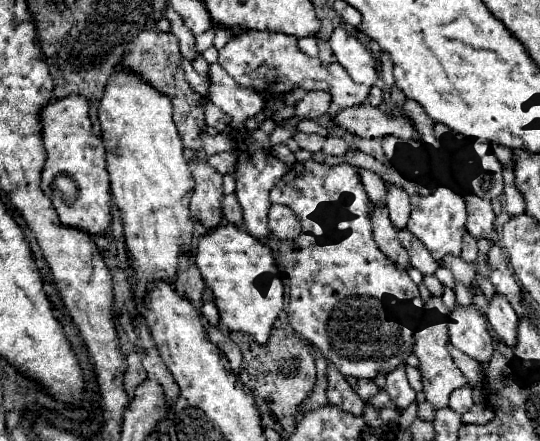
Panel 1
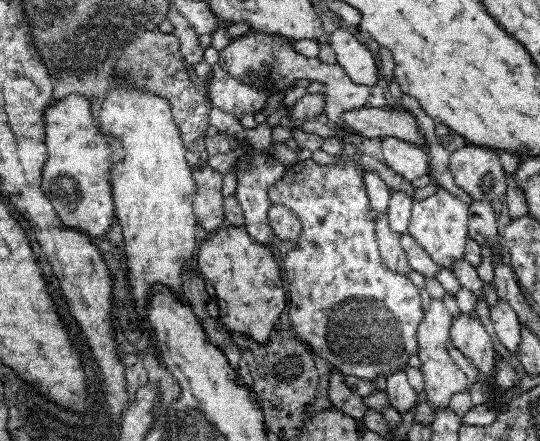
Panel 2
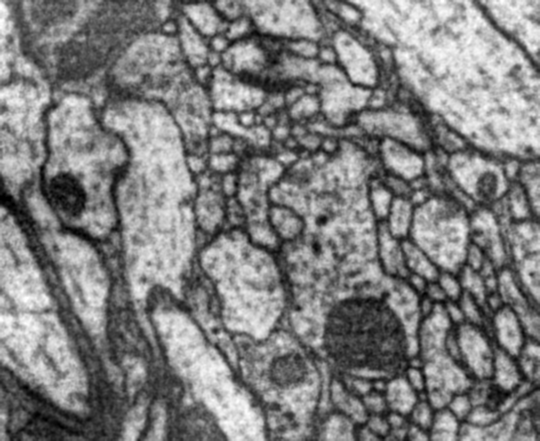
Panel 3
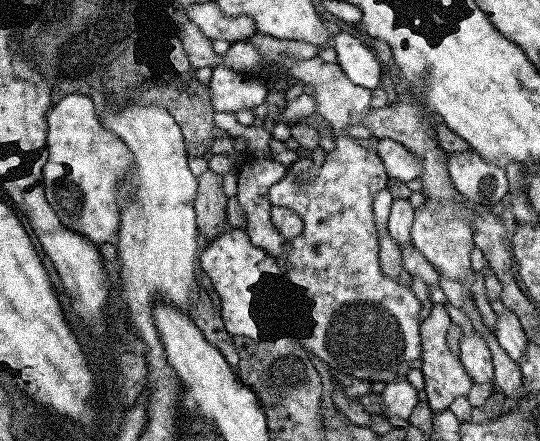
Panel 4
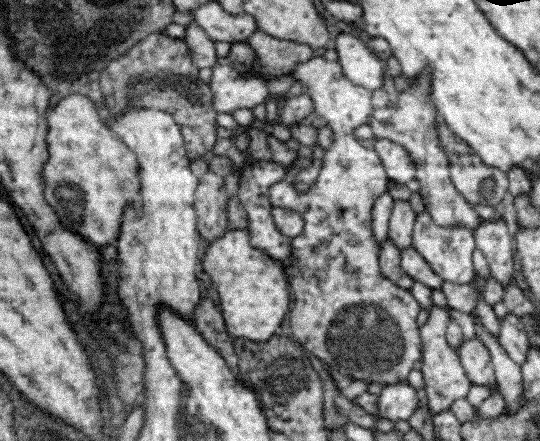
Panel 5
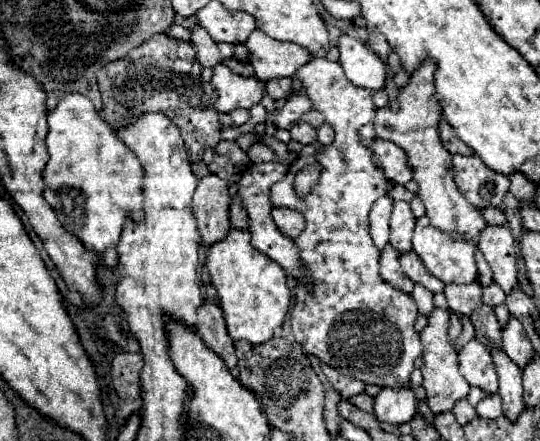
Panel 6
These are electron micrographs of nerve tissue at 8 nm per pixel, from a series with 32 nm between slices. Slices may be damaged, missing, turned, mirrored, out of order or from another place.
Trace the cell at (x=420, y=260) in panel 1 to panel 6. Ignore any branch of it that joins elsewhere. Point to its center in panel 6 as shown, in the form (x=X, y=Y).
(x=411, y=265)

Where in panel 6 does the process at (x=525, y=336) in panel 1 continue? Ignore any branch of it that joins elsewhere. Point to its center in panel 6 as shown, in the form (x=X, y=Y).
(x=538, y=382)

